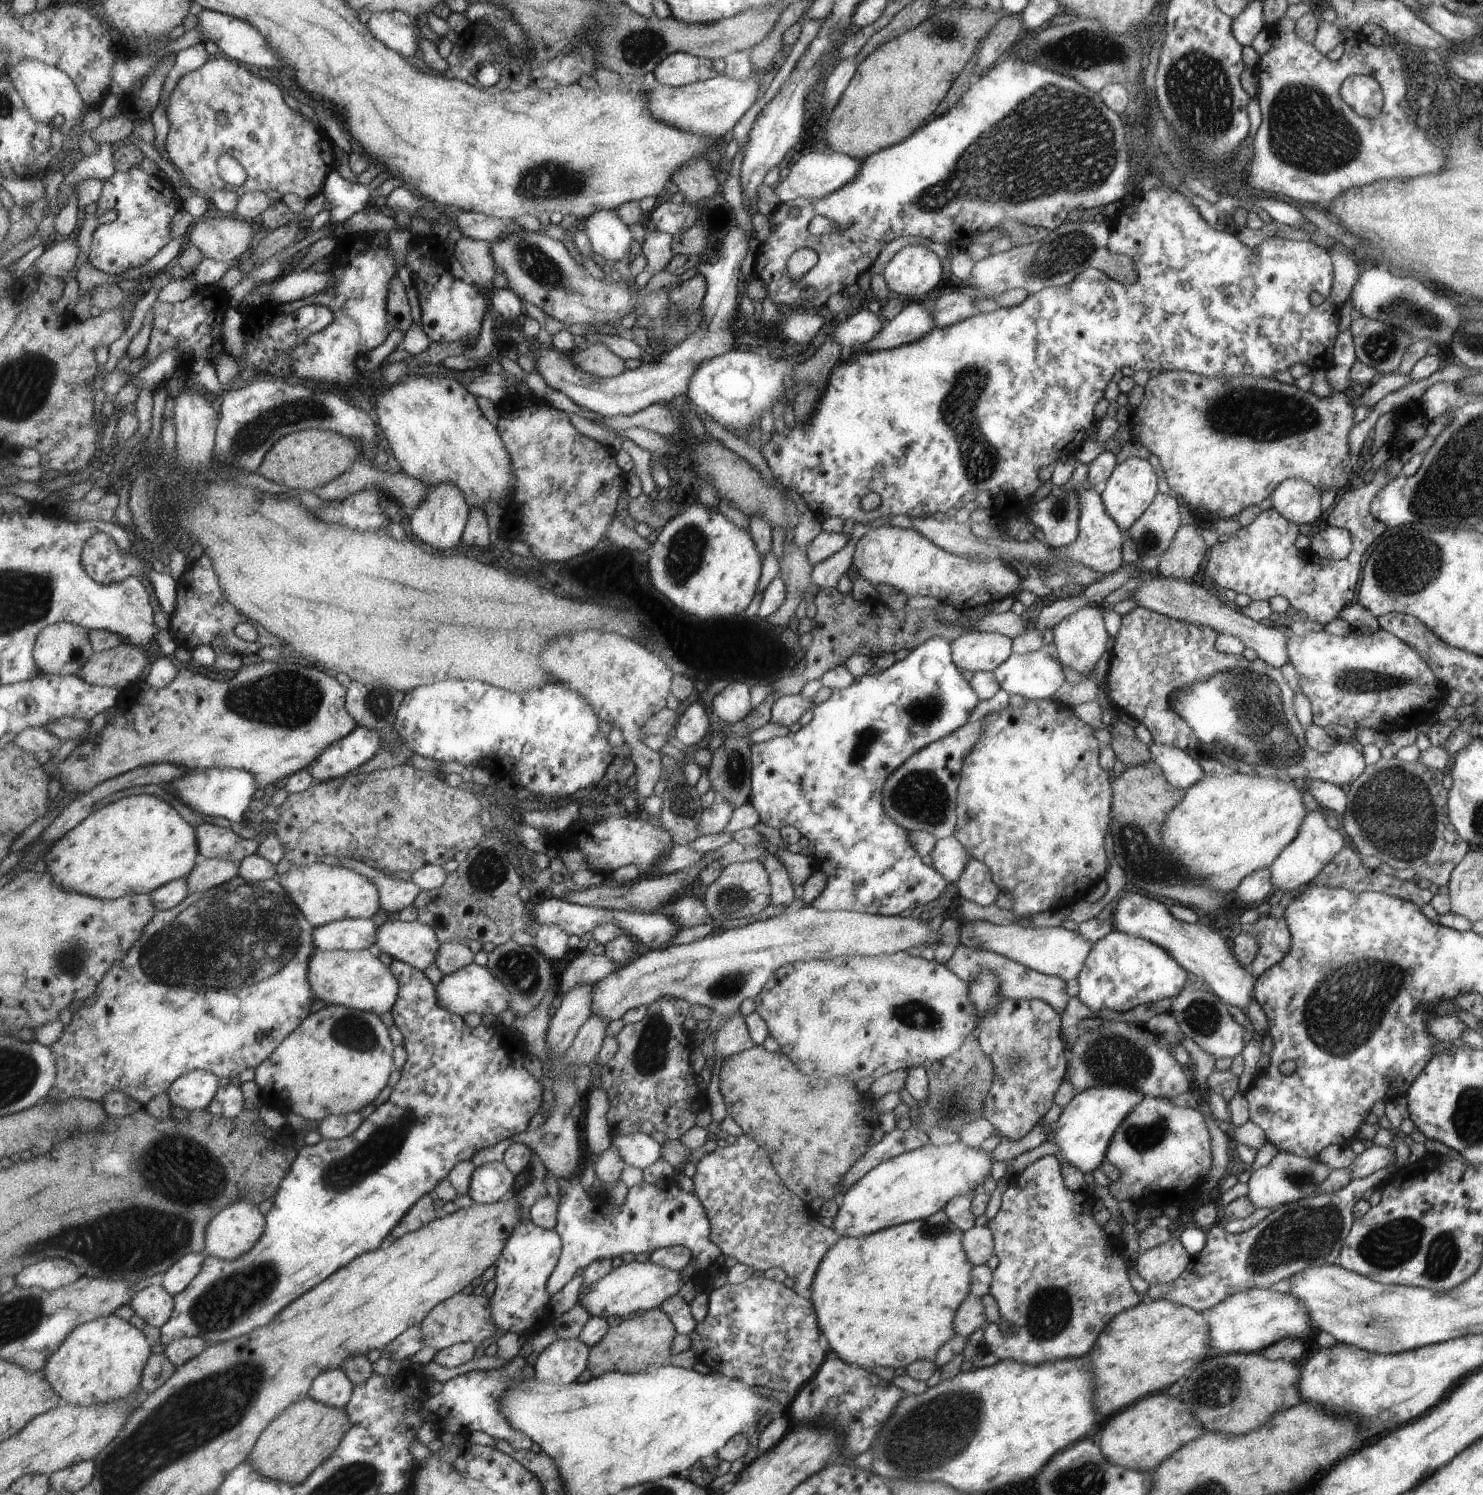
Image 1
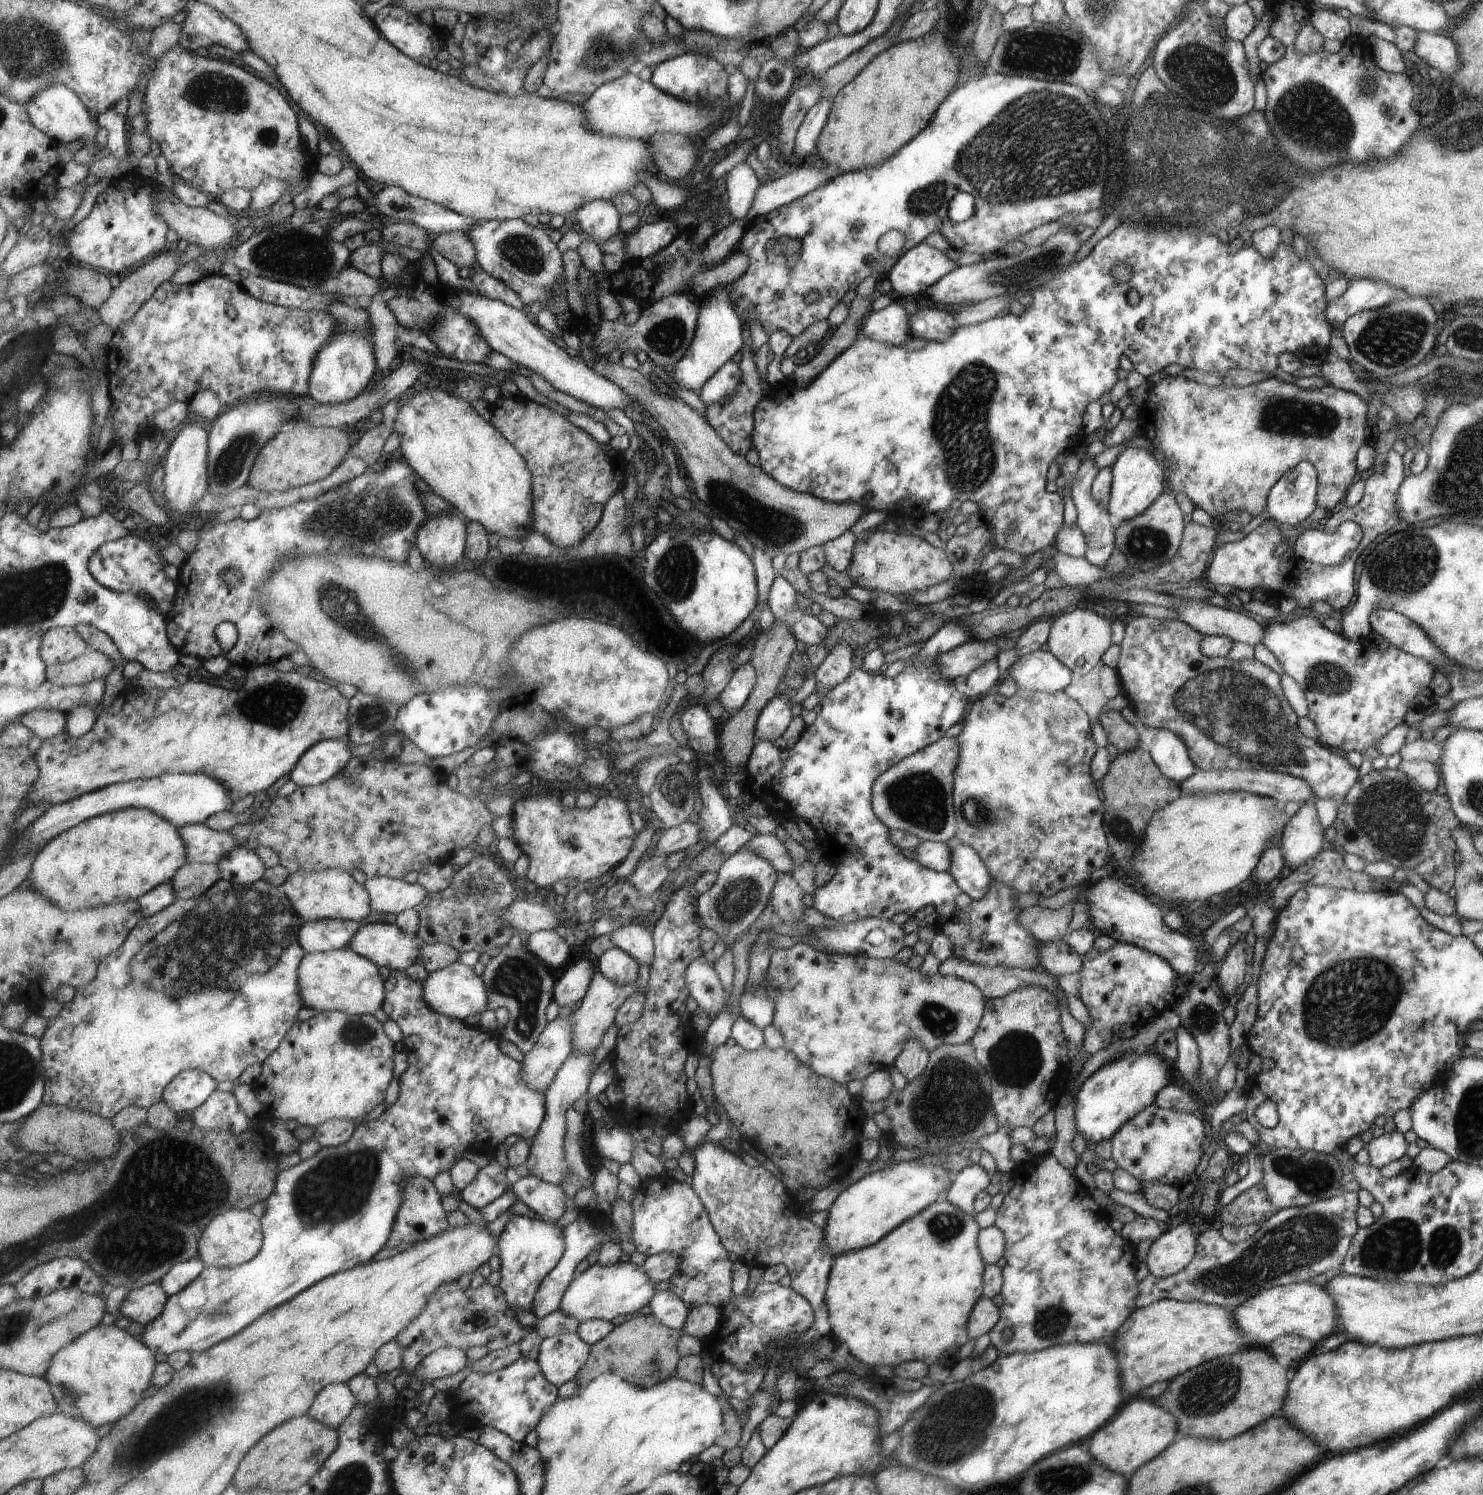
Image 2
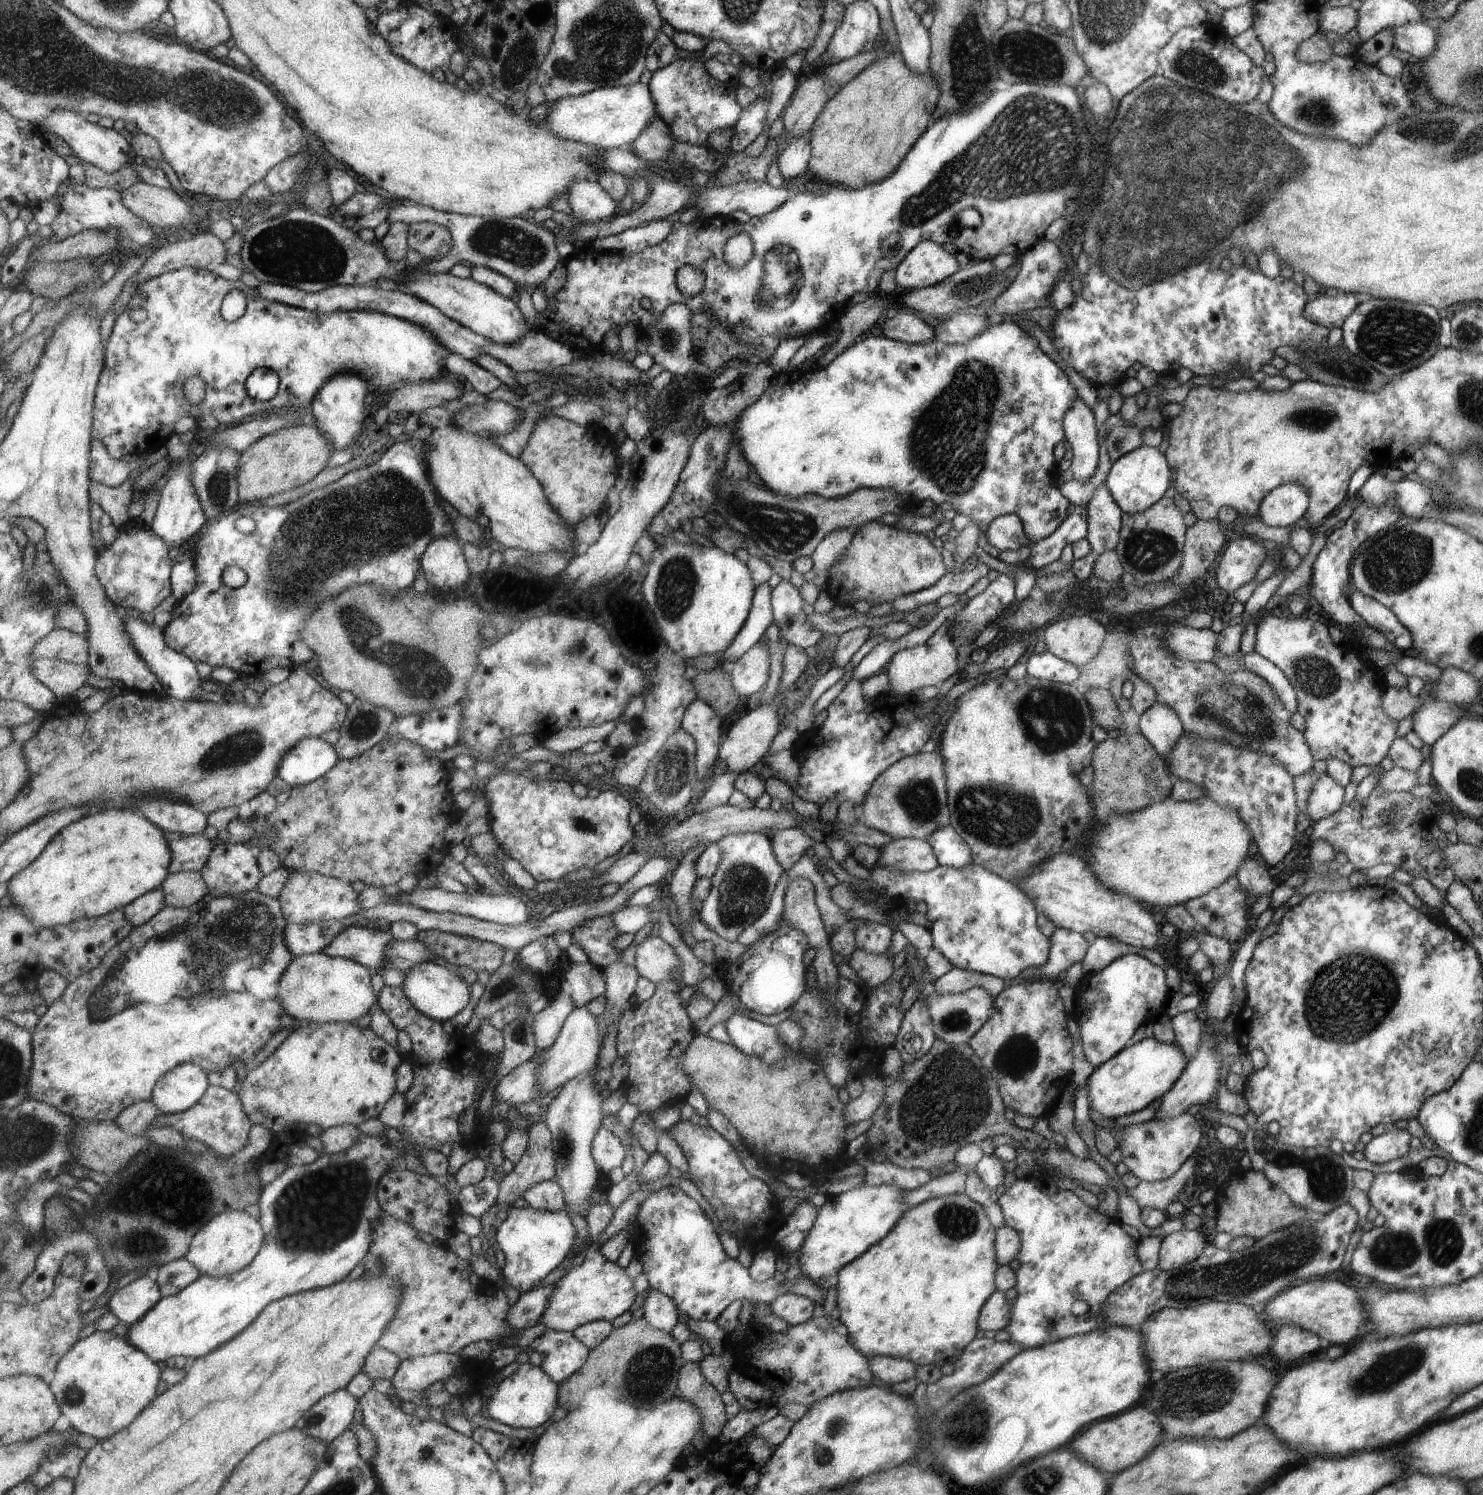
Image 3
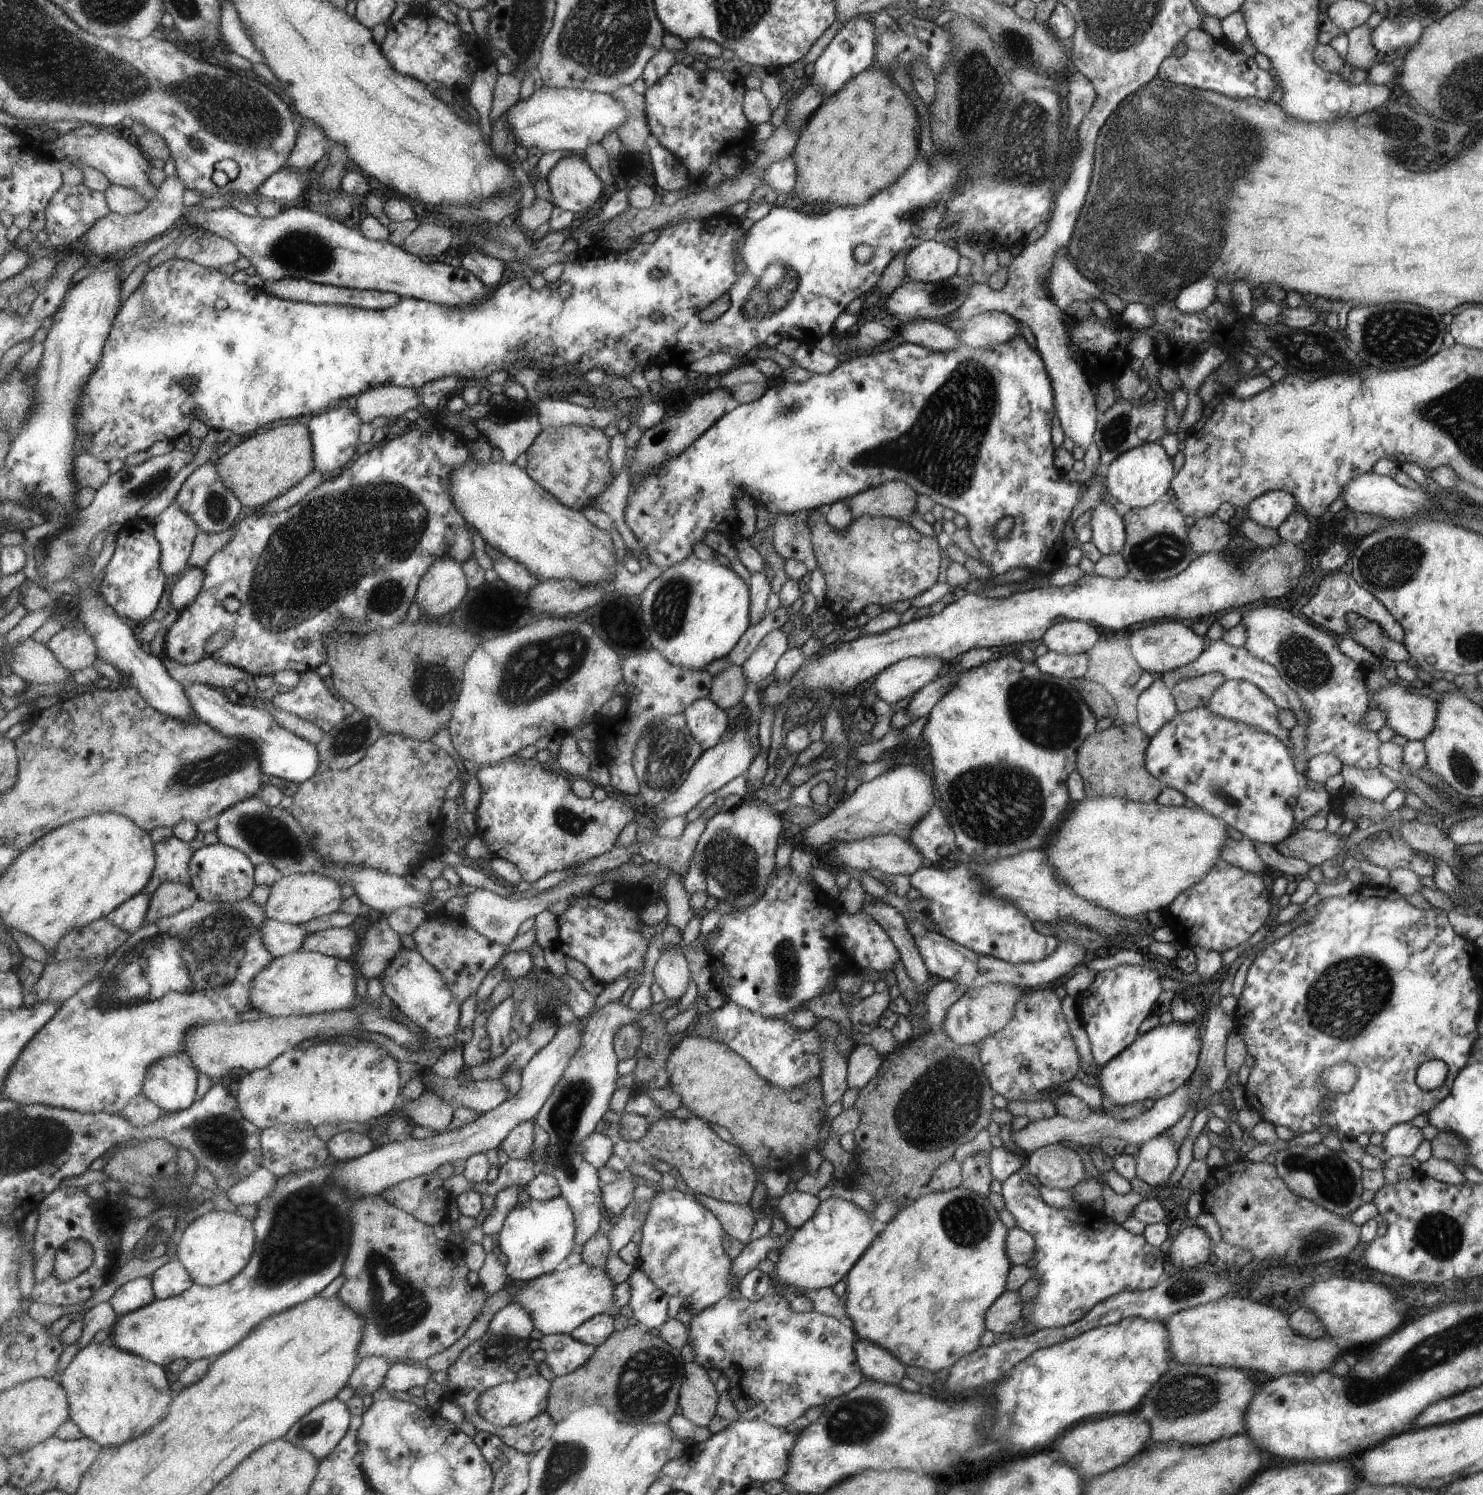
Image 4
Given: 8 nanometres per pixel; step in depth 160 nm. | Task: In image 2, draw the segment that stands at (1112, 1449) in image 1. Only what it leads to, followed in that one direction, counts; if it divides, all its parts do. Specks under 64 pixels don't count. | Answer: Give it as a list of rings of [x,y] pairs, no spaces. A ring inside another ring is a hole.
[[[1135,1396],[1123,1405],[1098,1431],[1093,1432],[1087,1440],[1087,1450],[1105,1468],[1129,1477],[1148,1460],[1157,1456],[1167,1444],[1173,1440],[1175,1422],[1171,1414],[1161,1410],[1154,1402],[1147,1404],[1147,1400],[1139,1400]]]

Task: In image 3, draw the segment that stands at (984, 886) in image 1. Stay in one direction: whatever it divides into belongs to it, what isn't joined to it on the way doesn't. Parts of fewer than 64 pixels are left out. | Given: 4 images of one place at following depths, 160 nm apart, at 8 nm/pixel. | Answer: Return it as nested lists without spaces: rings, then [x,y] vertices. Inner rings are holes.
[[[947,824],[935,829],[926,841],[934,849],[939,865],[953,868],[973,865],[969,847],[951,825]]]

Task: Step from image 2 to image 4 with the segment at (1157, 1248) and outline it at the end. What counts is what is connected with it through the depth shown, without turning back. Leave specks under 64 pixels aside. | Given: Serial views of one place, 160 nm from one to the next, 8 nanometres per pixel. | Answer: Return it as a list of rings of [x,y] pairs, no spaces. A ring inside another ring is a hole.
[[[1199,1225],[1184,1228],[1175,1236],[1169,1248],[1169,1258],[1175,1266],[1189,1266],[1203,1262],[1212,1256],[1213,1245],[1209,1235]]]

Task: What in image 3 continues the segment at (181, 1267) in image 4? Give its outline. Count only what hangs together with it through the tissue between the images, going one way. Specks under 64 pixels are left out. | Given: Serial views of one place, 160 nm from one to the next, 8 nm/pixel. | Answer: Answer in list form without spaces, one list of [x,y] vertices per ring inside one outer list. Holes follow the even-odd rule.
[[[181,1257],[160,1266],[155,1276],[162,1290],[162,1295],[168,1297],[179,1294],[201,1275],[202,1272],[195,1264],[186,1257]]]

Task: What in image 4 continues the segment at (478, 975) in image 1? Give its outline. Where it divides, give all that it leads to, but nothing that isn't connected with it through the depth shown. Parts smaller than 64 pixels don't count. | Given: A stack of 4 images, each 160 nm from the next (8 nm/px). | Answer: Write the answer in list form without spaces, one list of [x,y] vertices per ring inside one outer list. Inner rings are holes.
[[[403,949],[394,961],[391,961],[378,979],[383,983],[384,994],[400,1008],[411,1020],[415,1021],[430,1035],[431,1039],[451,1036],[457,1032],[461,1018],[461,1003],[442,974],[418,950]]]

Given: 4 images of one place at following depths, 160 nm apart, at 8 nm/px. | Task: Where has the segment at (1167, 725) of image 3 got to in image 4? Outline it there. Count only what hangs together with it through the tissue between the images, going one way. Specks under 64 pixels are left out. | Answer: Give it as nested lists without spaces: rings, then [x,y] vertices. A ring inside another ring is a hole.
[[[1155,676],[1155,680],[1138,695],[1136,724],[1148,737],[1177,713],[1169,691],[1159,676]]]

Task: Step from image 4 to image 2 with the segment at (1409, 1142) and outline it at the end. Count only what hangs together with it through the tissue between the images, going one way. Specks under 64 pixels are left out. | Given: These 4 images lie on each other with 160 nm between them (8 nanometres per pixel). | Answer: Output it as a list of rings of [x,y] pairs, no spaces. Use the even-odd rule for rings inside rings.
[[[1396,1130],[1380,1134],[1378,1137],[1367,1137],[1365,1149],[1371,1166],[1380,1169],[1391,1160],[1403,1156],[1406,1144],[1402,1133]]]

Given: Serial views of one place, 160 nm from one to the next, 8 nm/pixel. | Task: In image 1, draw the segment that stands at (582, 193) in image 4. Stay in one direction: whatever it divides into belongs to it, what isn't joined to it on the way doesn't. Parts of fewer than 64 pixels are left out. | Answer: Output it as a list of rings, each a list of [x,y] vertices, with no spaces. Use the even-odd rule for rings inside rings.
[[[601,209],[588,216],[581,227],[589,236],[593,251],[612,265],[627,257],[633,240],[628,224],[623,222],[615,209]]]

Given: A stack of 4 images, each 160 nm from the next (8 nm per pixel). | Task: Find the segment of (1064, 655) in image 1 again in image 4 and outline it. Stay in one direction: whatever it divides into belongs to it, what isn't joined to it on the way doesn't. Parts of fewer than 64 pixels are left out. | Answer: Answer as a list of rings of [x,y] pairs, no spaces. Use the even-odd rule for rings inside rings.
[[[1069,619],[1055,622],[1040,642],[1043,642],[1048,651],[1072,655],[1087,652],[1097,642],[1097,638],[1099,634],[1091,623]]]

